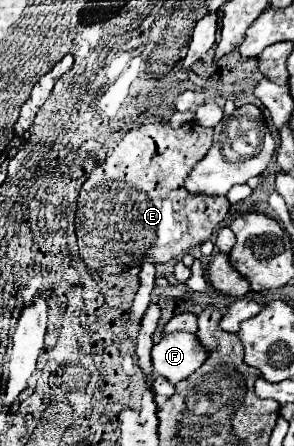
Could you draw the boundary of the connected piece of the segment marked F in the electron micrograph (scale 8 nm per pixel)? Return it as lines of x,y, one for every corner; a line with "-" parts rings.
166,333
152,347
152,367
158,375
176,385
188,379
208,357
207,351
195,334

